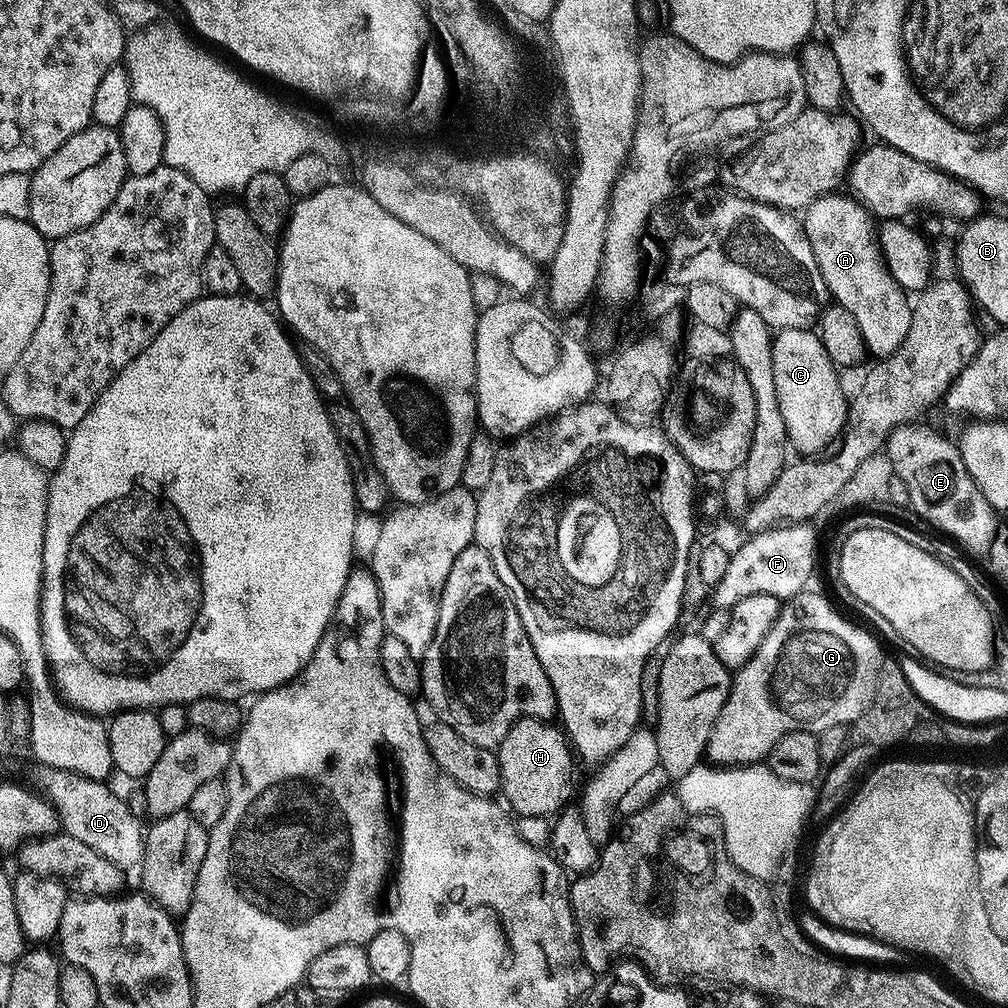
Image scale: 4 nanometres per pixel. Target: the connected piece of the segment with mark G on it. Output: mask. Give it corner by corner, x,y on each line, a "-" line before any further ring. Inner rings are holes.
805,590
798,593
781,607
779,619
776,620
776,624
769,630
764,641
758,646
756,653
741,668
735,669
732,677
732,689
728,691
728,698
722,708
722,714
718,716
718,722
715,723
715,728
710,734
710,742
708,743
706,756
715,765
743,766
763,761
769,750
778,742
778,738
782,738
782,734
787,732
815,732
818,734
830,726
838,726
839,724
848,726
870,706
873,697
873,681
876,678
878,652
882,648
881,642
876,641
866,629
851,624
838,609
832,608
831,602
822,593
812,591

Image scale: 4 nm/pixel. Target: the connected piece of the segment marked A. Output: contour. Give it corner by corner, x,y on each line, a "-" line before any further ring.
829,194
820,196
804,213
806,235
815,249
815,261
818,270
828,287
828,295
835,303
841,304
858,321
858,330
862,330
864,347
869,353
889,358
903,346
912,320
912,307
909,293
894,282
888,268
880,255
880,241
871,212
863,208
856,200
847,195

